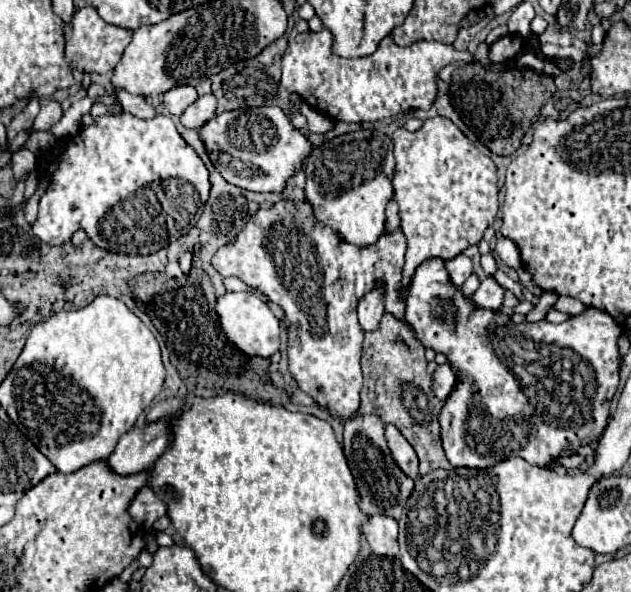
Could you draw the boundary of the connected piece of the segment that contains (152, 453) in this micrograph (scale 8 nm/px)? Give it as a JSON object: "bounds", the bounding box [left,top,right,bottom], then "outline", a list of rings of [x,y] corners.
{"bounds":[106,418,170,476],"outline":[[[168,418],[146,424],[144,428],[128,430],[116,444],[116,450],[106,460],[108,468],[120,476],[138,474],[154,464],[170,444]]]}

